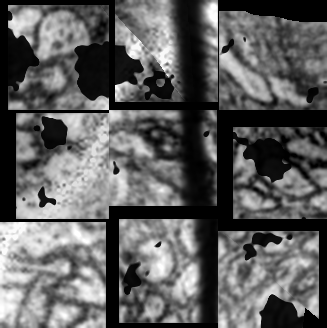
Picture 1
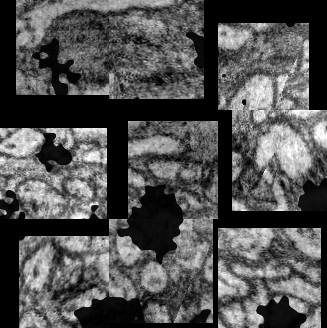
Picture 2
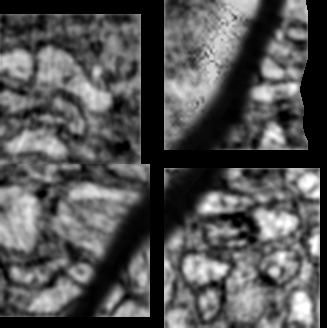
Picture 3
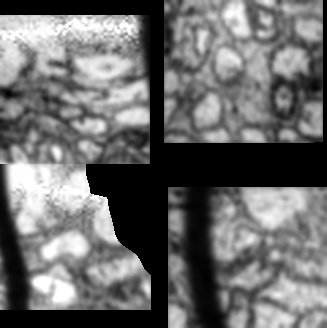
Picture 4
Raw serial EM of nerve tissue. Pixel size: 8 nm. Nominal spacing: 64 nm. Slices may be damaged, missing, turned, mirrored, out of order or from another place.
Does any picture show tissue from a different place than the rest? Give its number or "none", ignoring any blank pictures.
none

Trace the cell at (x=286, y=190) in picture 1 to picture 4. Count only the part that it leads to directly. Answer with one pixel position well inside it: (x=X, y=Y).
(x=2, y=71)

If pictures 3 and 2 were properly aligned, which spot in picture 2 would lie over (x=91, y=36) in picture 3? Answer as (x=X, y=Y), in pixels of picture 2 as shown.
(x=223, y=68)

